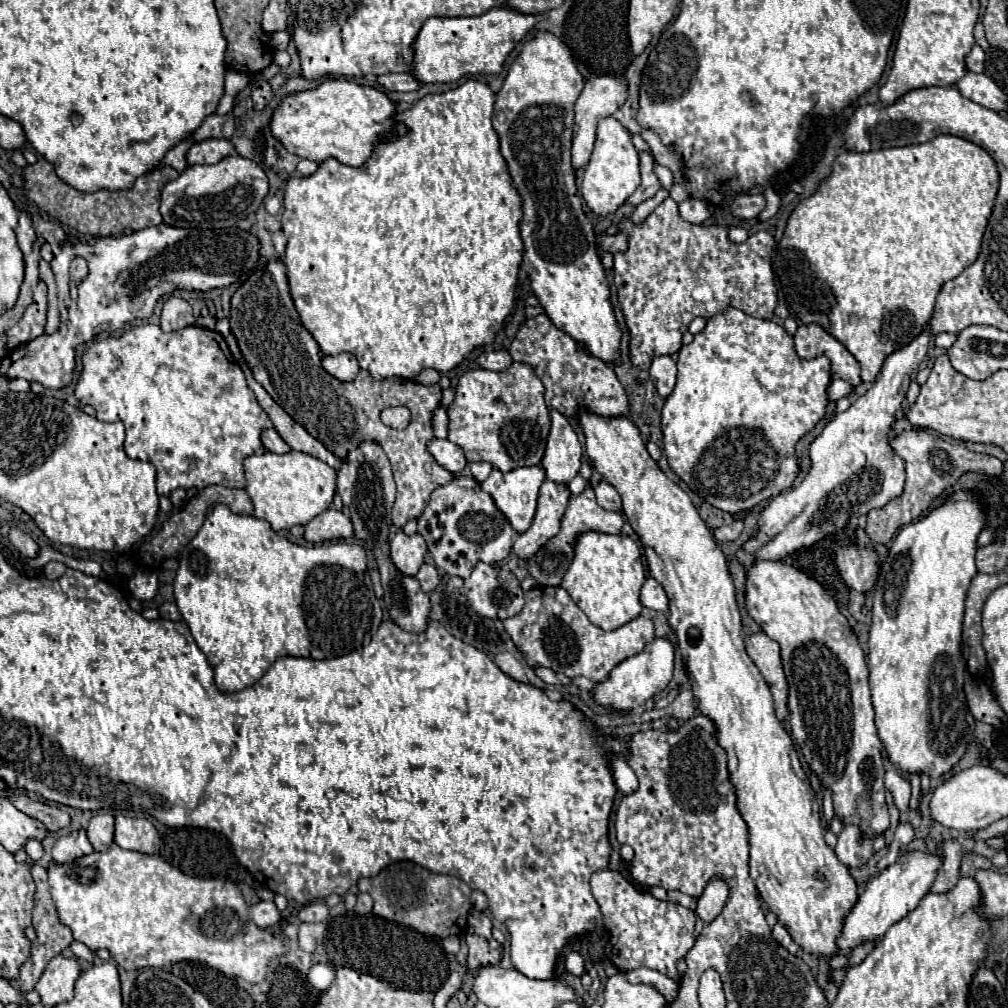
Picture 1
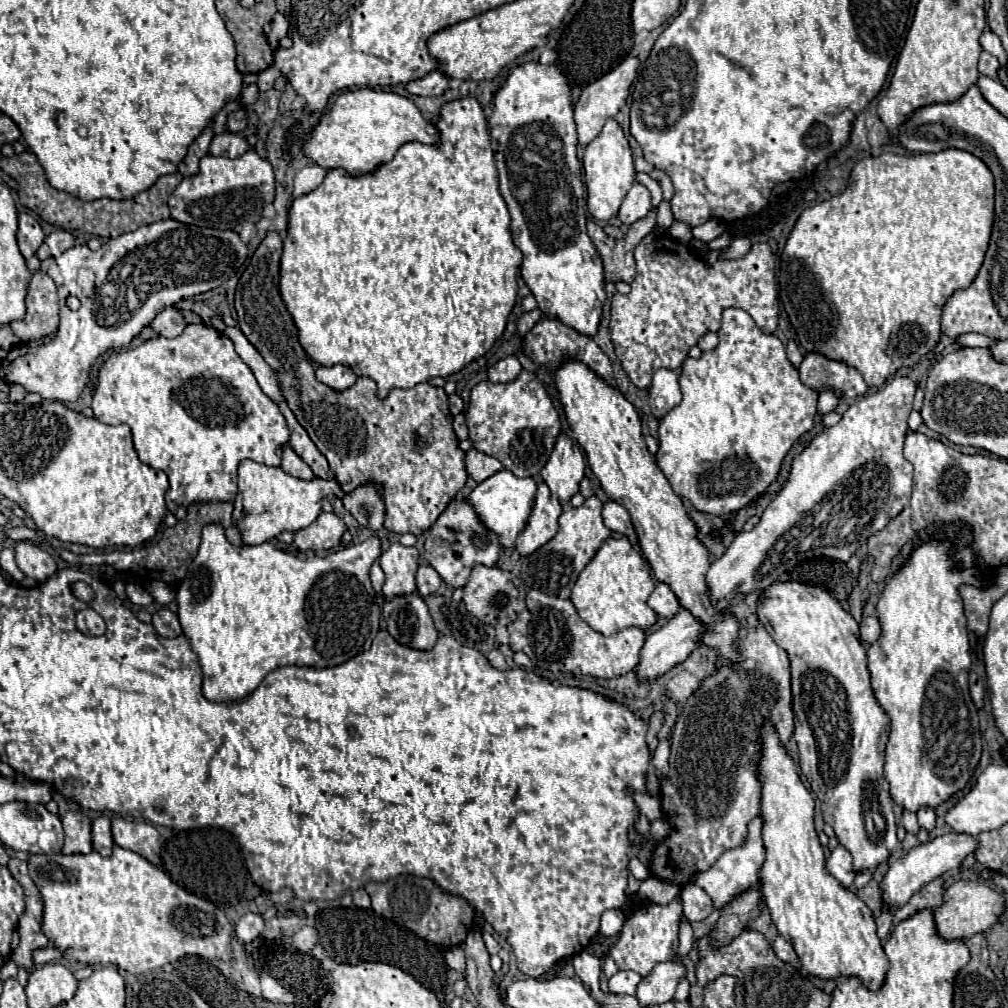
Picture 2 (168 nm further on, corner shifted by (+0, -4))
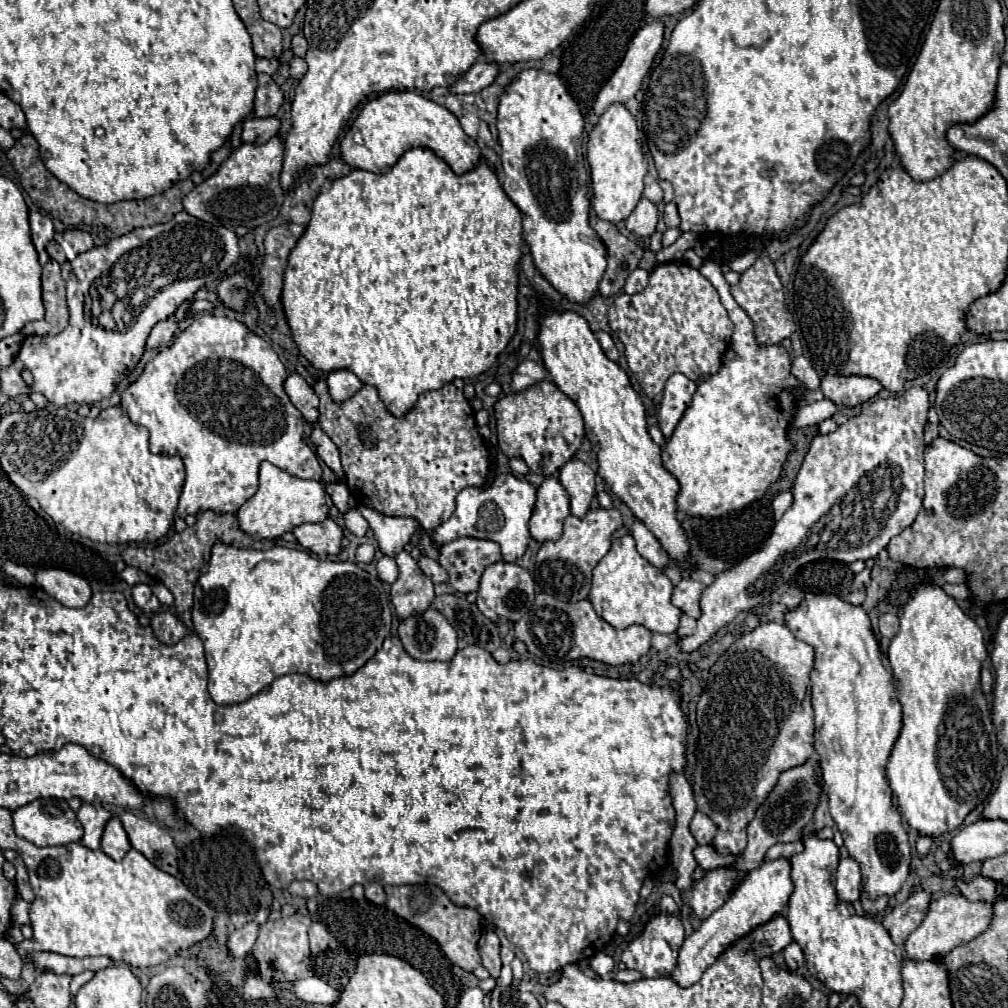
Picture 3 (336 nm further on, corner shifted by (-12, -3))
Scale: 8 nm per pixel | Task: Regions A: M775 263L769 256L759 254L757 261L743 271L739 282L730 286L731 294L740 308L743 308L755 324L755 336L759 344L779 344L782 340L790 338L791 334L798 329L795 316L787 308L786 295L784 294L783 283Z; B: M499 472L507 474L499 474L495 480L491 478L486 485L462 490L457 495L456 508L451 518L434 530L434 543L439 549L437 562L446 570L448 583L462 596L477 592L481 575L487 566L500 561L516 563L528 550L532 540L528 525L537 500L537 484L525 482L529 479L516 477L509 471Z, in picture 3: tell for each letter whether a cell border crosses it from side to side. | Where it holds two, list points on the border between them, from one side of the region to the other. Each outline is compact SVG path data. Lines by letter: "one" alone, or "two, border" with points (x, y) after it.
A: one
B: two, border (437, 547), (446, 541), (451, 541), (463, 535), (492, 539), (500, 548), (502, 560)

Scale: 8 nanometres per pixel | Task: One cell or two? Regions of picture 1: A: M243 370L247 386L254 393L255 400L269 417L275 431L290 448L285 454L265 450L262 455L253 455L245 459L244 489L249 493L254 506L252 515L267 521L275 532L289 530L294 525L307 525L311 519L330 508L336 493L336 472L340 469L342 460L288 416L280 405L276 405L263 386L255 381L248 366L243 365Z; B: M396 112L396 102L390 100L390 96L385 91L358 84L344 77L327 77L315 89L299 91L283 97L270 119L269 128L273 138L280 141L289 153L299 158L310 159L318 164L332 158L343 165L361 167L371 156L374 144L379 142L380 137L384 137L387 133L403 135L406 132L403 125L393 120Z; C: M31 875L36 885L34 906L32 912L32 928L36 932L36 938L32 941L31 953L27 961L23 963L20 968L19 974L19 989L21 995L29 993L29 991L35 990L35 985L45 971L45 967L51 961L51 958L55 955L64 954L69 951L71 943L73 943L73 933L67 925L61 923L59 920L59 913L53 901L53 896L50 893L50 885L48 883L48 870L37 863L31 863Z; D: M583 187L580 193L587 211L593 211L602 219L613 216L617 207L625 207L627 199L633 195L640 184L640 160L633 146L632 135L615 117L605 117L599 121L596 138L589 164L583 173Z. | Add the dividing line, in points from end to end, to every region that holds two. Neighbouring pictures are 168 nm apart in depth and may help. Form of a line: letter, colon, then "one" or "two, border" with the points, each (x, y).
A: two, border (290, 450), (294, 449), (310, 453), (329, 464), (336, 471)
B: one
C: one
D: one

